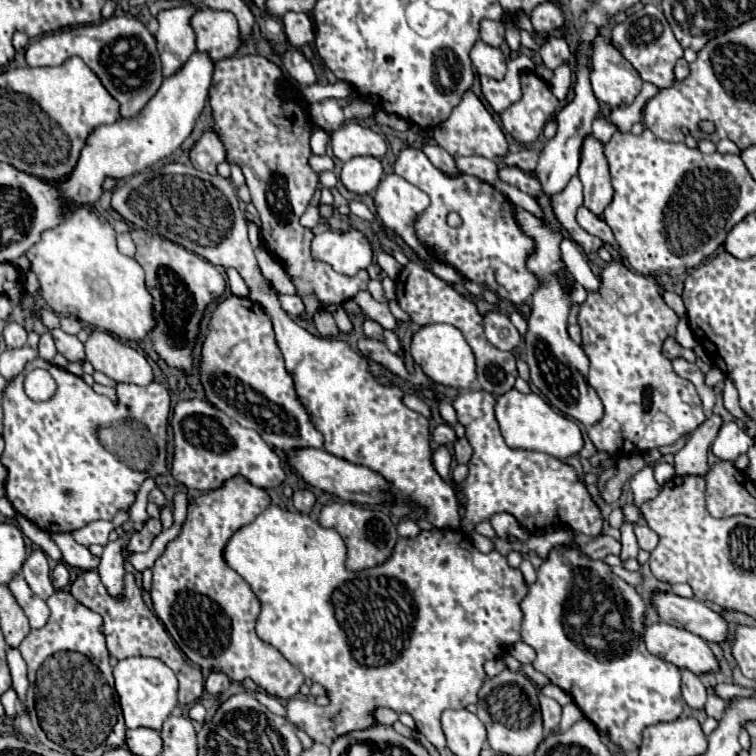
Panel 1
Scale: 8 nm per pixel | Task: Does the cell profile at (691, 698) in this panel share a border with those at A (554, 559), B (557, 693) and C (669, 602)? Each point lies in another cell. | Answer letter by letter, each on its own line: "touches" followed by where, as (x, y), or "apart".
A: touches (680, 687)
B: apart
C: apart

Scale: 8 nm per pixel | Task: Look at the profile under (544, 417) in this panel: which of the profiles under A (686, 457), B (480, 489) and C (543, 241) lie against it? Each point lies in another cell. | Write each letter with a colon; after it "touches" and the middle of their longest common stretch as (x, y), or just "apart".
A: apart
B: touches (518, 447)
C: touches (553, 406)

